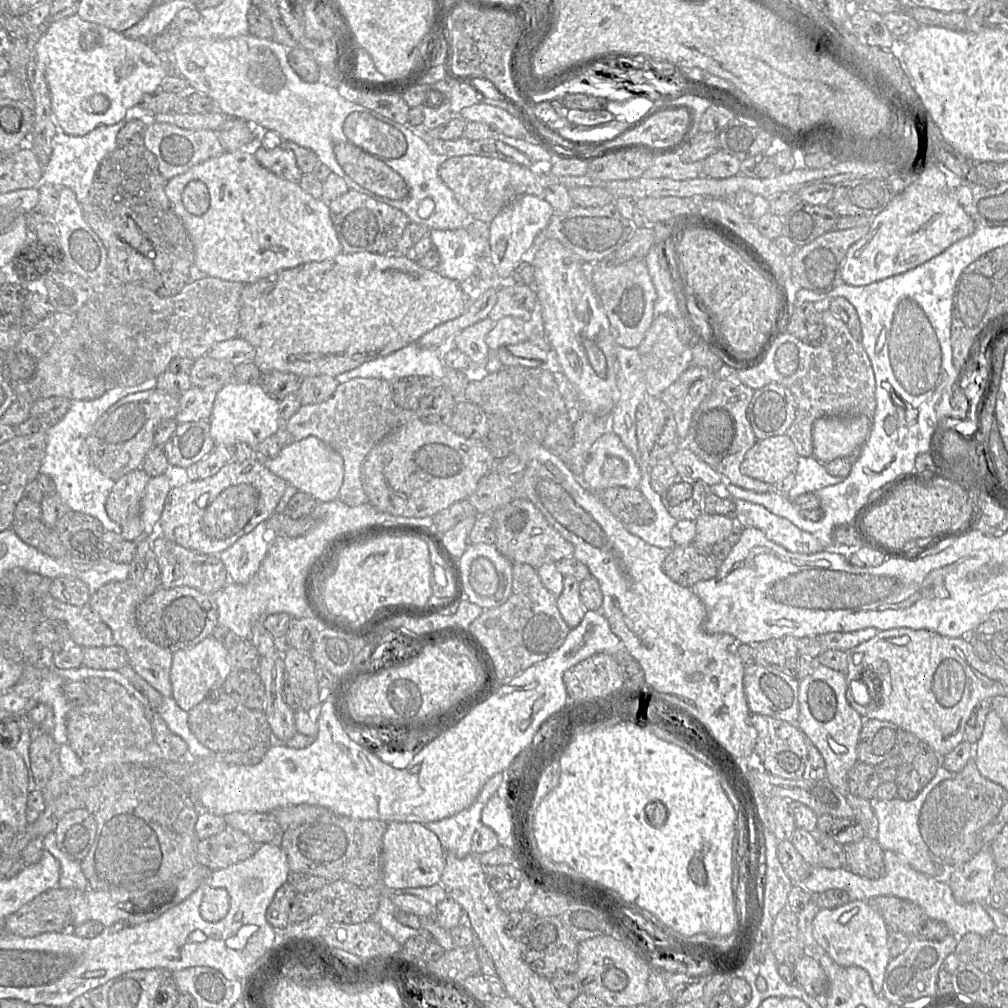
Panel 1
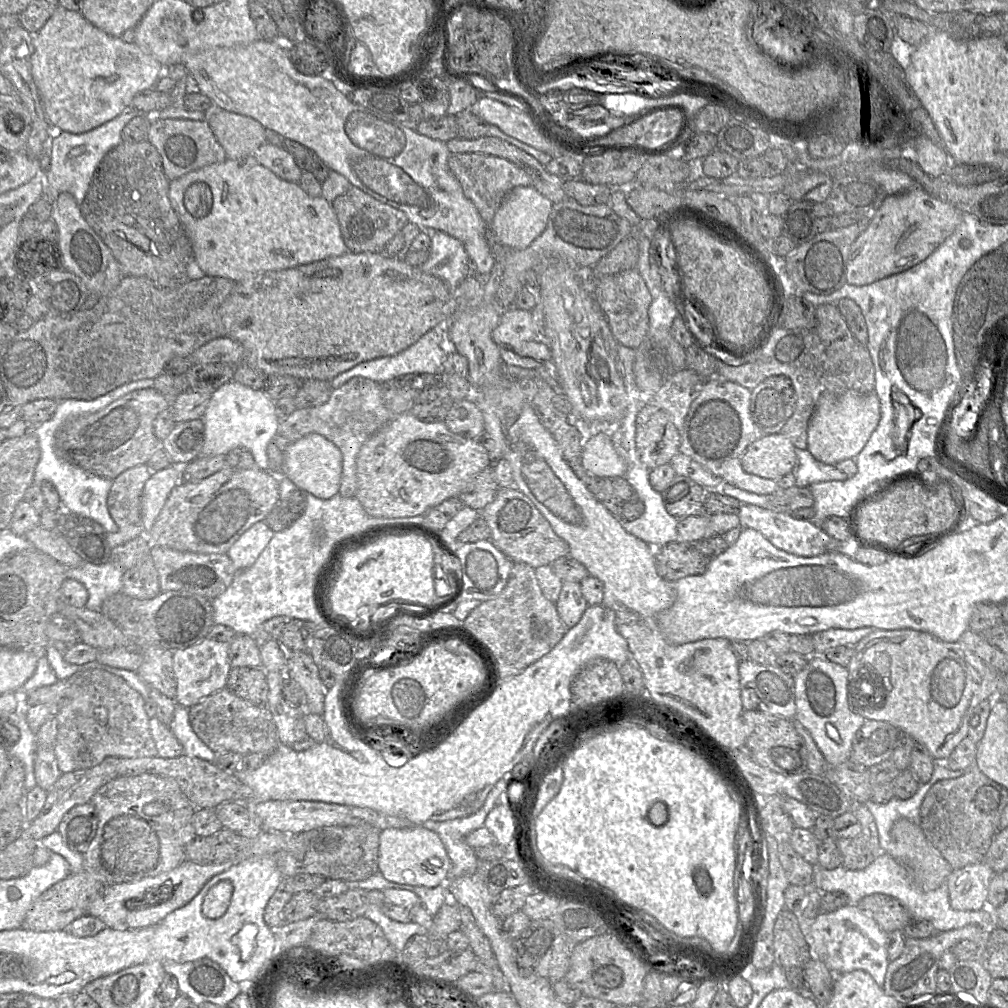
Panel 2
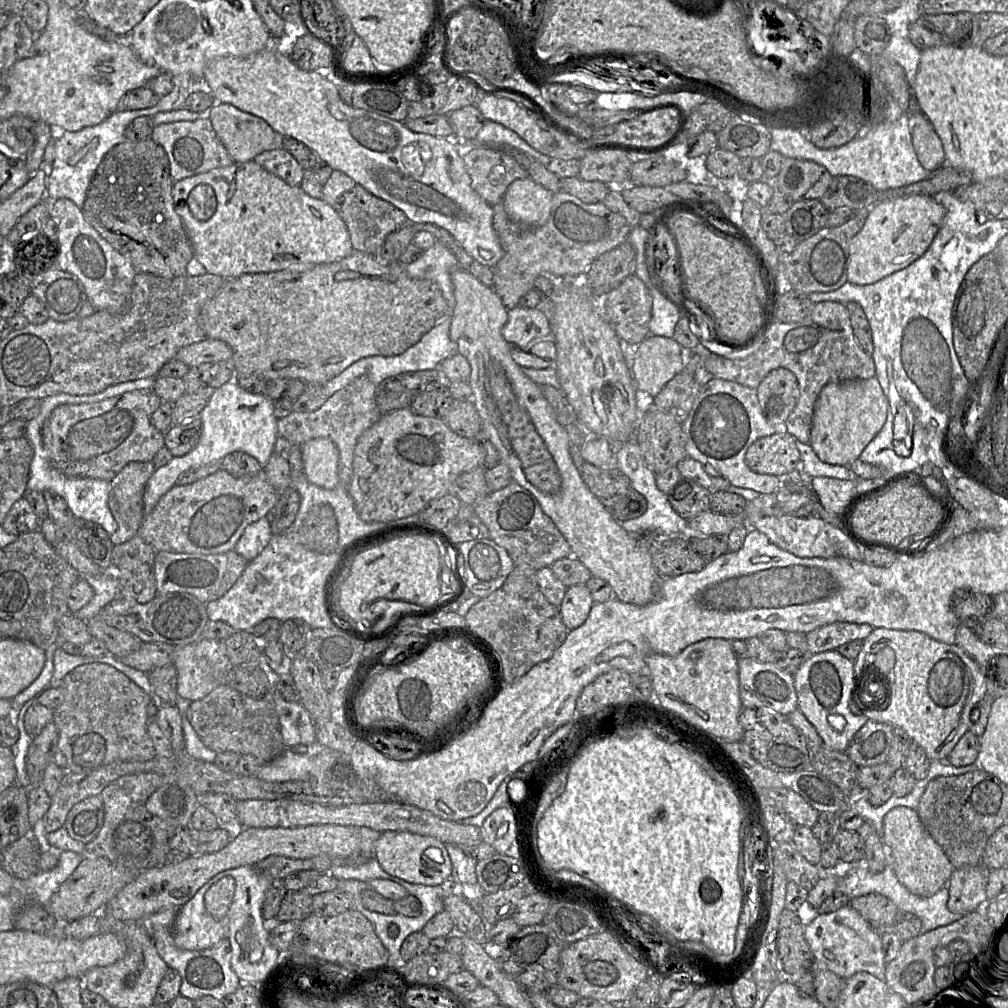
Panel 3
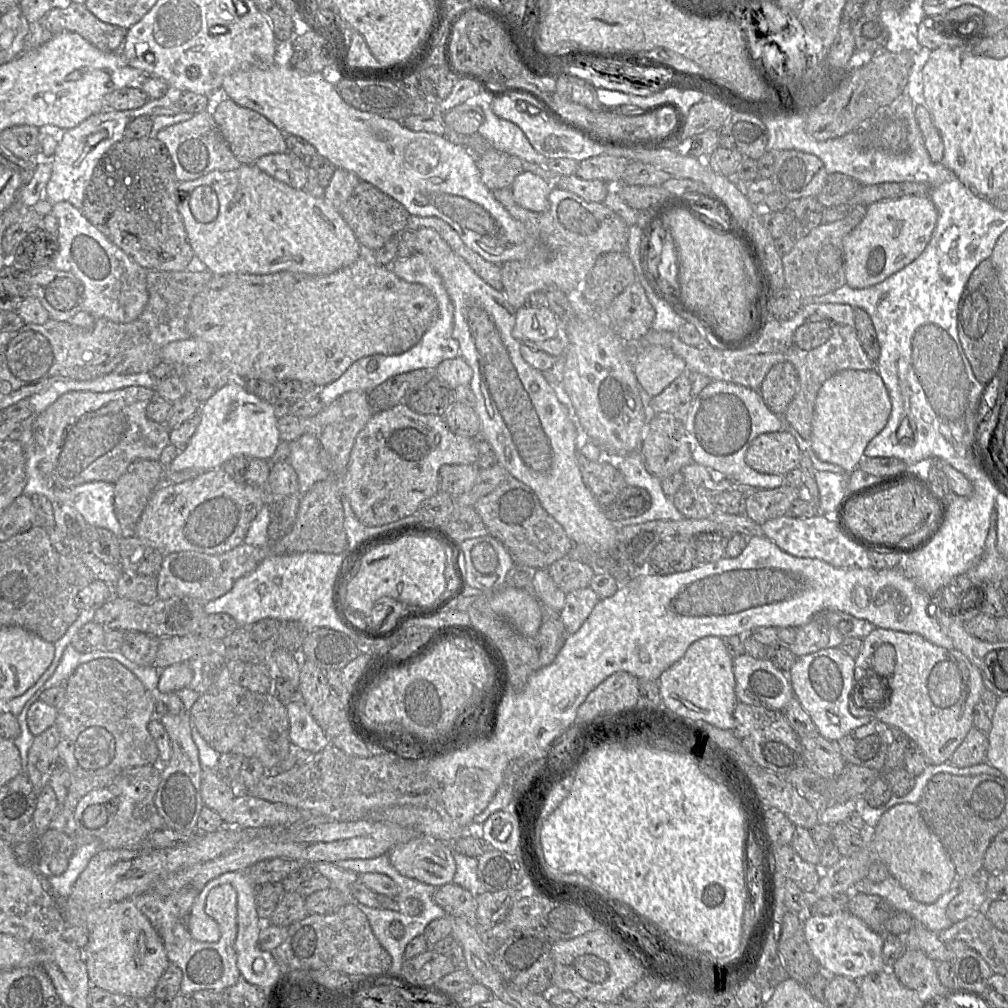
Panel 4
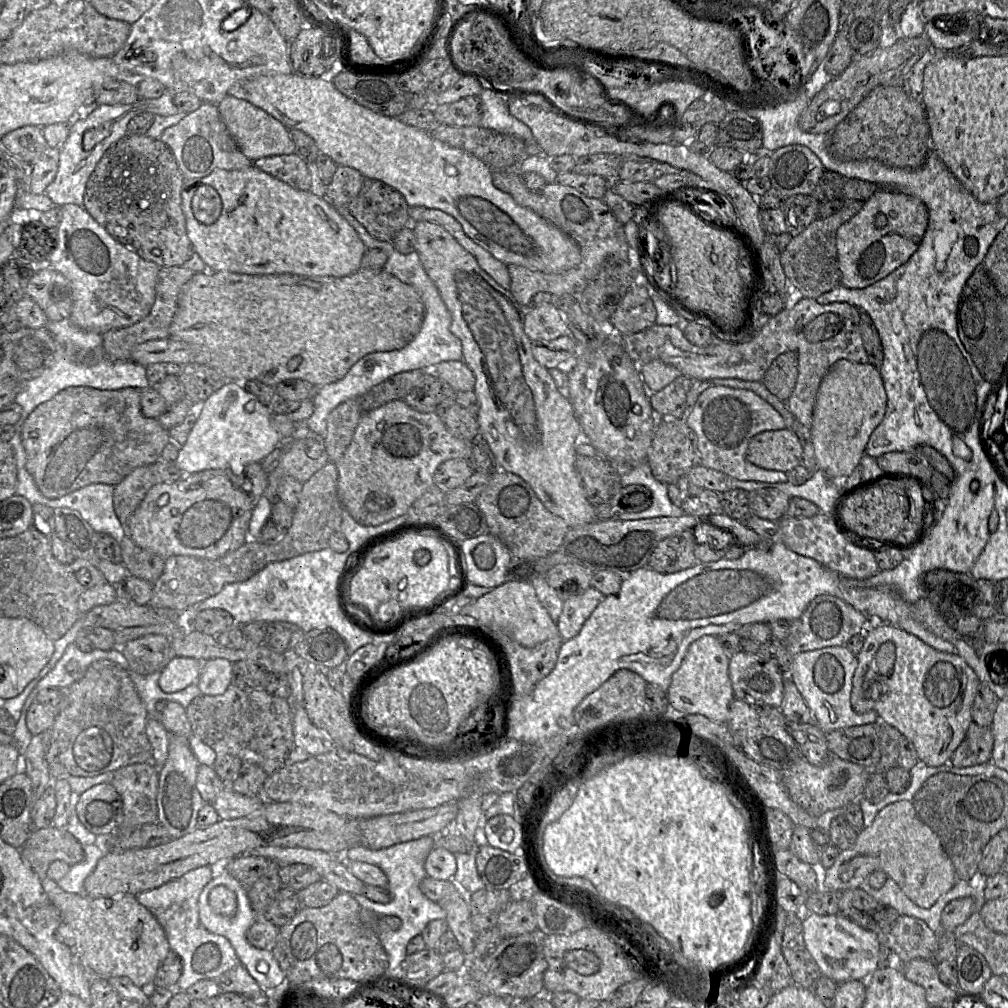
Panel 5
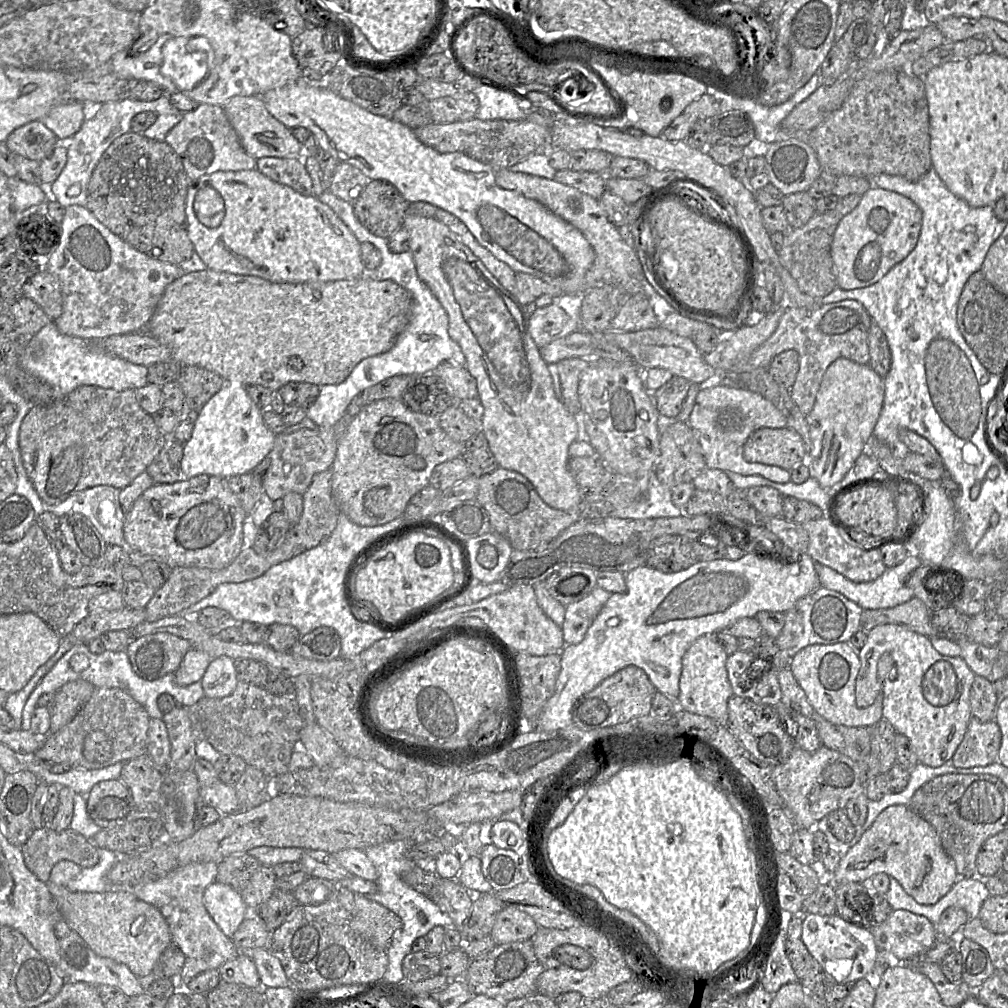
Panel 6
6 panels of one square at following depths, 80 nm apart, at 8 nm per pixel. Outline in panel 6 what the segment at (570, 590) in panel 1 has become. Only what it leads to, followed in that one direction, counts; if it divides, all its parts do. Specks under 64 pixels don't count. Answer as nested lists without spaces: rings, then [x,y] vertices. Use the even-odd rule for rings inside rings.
[[[595,587],[584,599],[565,607],[565,618],[561,626],[566,645],[580,643],[593,620],[612,593]]]

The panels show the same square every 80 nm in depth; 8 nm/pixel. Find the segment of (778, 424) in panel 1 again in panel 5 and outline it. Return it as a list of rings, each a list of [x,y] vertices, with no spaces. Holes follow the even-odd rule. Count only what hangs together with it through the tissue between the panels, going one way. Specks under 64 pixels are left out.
[[[788,351],[777,356],[765,371],[762,382],[779,400],[786,401],[791,395],[798,377],[798,358]]]

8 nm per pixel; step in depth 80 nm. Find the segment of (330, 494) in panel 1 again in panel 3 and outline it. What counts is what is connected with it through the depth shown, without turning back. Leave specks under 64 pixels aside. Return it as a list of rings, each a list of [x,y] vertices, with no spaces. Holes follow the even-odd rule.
[[[315,438],[300,445],[303,472],[307,480],[323,489],[339,485],[339,451],[328,438]]]

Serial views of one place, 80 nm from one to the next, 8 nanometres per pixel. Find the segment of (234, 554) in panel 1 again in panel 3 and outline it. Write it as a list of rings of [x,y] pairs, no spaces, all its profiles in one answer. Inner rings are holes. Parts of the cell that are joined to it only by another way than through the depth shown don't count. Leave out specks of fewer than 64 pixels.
[[[266,516],[248,525],[234,551],[243,556],[247,561],[256,558],[272,538],[270,523]]]

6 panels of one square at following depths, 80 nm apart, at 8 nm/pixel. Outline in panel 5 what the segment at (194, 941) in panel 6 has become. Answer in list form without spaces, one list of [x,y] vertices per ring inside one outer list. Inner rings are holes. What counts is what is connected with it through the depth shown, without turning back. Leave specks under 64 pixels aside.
[[[202,866],[135,896],[155,916],[166,934],[170,950],[181,958],[182,973],[175,990],[186,991],[200,980],[215,979],[240,963],[229,940],[208,931],[199,920],[199,895],[216,872],[215,867]]]

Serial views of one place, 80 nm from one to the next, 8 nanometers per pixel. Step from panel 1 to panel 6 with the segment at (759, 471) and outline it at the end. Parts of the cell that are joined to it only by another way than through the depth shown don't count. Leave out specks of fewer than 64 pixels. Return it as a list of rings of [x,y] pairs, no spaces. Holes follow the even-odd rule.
[[[760,428],[747,438],[743,458],[750,463],[761,463],[791,471],[807,462],[801,436],[792,428]]]

